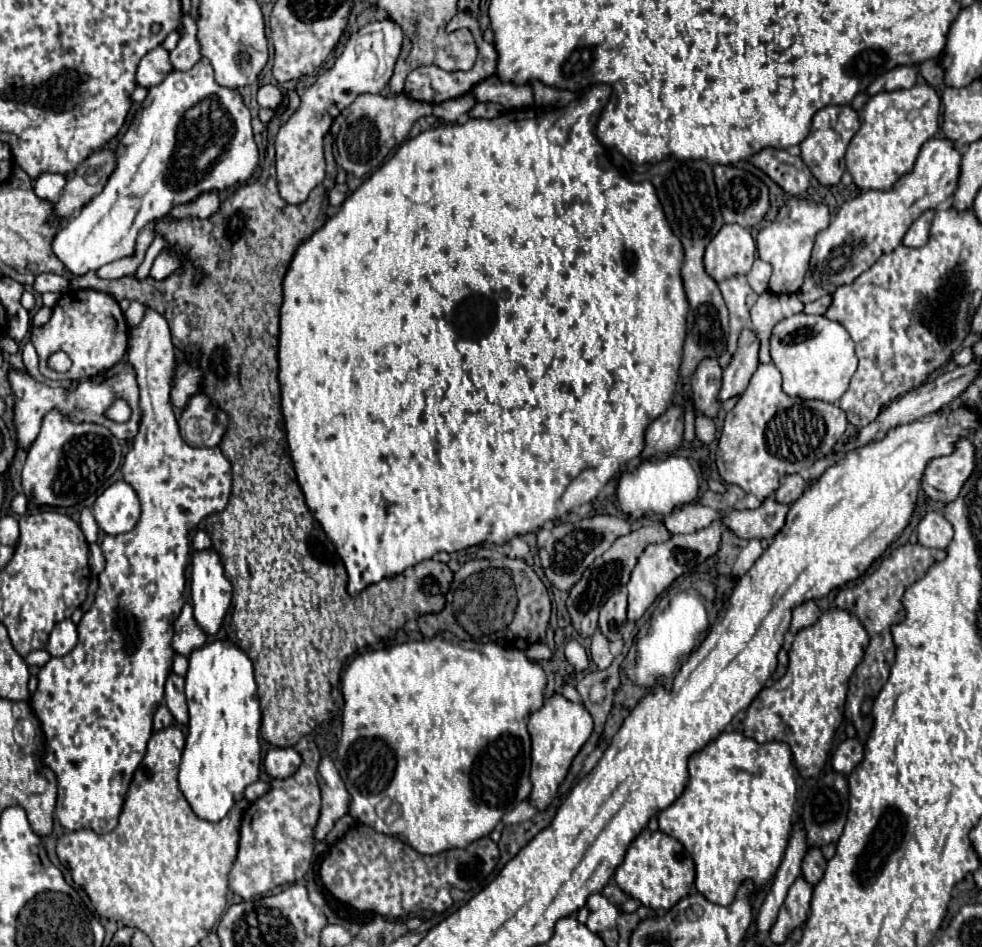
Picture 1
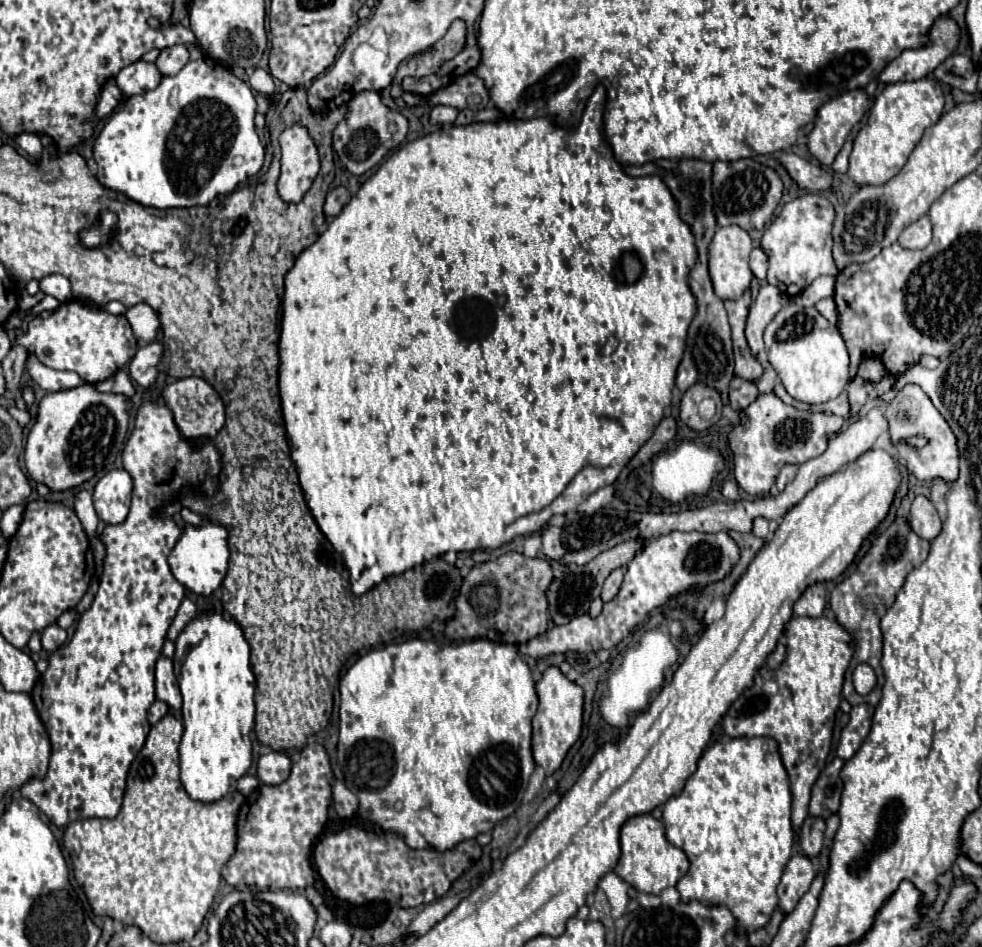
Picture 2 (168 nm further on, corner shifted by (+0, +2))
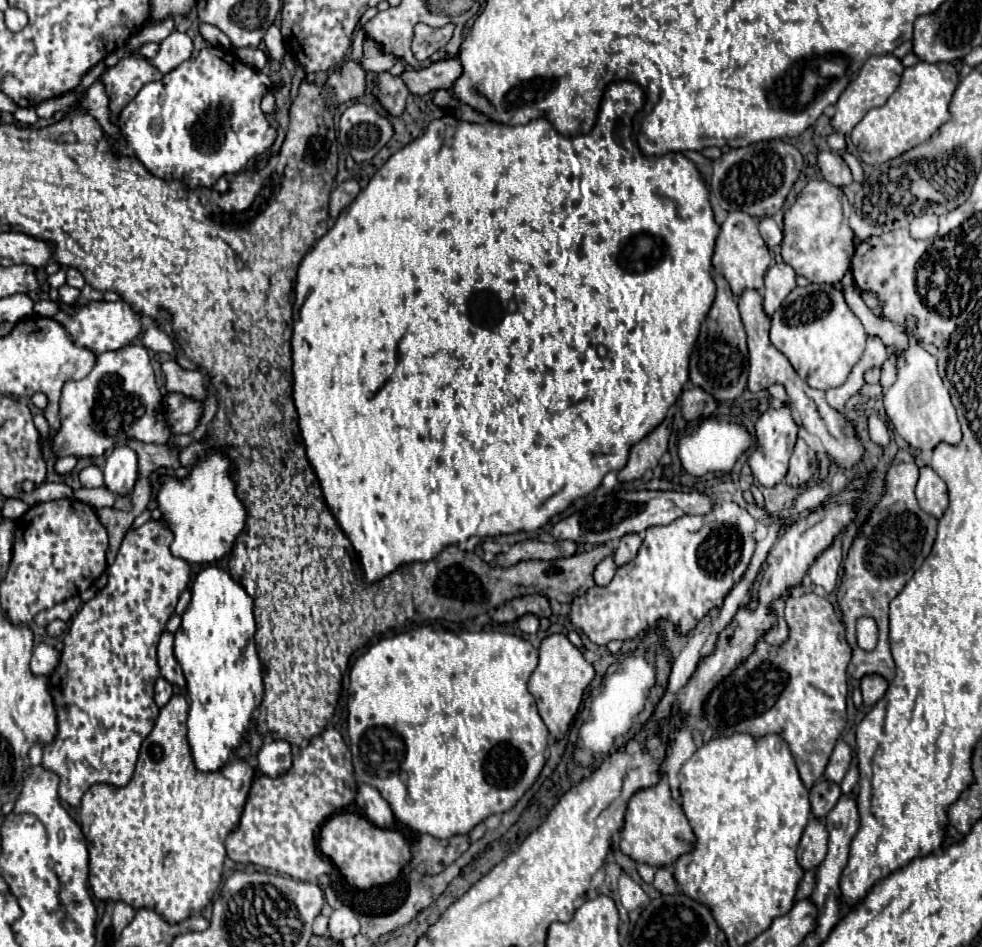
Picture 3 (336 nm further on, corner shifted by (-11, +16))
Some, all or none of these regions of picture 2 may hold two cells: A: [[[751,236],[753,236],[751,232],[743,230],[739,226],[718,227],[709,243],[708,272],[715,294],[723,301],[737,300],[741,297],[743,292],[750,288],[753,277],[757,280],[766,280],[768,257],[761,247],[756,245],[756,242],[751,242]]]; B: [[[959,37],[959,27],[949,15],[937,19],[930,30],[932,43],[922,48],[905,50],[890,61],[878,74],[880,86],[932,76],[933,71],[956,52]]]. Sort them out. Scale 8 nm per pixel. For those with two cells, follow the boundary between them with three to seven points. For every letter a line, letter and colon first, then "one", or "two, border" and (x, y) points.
A: two, border (756, 245), (749, 255), (749, 268), (754, 276)
B: one

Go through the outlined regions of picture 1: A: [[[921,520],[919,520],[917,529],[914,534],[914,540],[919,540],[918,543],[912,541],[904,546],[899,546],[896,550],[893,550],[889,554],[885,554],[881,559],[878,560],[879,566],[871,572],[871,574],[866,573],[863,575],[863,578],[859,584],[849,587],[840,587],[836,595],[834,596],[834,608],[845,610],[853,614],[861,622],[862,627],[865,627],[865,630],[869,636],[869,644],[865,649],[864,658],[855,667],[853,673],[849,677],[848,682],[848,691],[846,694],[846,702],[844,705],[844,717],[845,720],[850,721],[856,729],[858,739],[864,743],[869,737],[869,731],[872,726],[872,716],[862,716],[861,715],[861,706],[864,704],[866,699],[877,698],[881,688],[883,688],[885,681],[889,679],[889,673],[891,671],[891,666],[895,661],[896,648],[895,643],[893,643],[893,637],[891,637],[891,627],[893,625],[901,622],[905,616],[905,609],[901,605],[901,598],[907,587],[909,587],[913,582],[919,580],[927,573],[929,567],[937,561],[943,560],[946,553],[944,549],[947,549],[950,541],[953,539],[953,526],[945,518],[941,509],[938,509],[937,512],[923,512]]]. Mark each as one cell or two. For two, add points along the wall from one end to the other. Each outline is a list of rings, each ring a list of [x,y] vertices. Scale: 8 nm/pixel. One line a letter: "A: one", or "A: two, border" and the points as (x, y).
A: two, border (917, 543), (926, 547), (935, 547), (943, 550)

